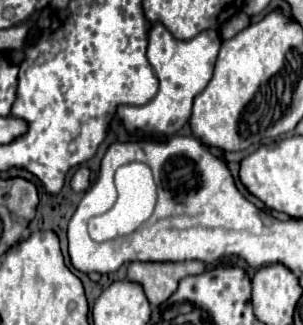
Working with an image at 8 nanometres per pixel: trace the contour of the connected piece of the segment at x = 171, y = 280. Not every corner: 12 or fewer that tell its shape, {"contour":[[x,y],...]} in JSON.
{"contour":[[129,263],[127,279],[161,305],[203,263]]}

